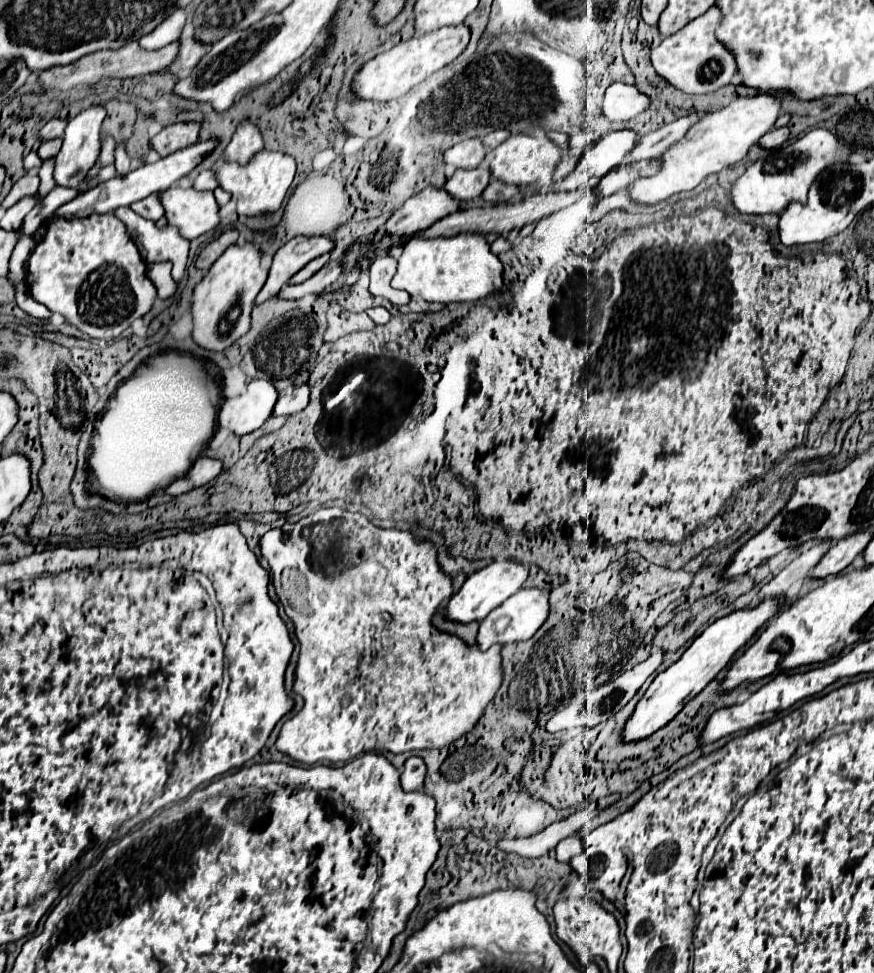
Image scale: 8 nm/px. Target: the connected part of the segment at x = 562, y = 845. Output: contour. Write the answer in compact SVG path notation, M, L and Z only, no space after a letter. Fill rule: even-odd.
M577 836L565 838L565 840L561 840L561 842L557 844L555 852L557 852L557 860L559 860L559 862L569 862L575 854L581 852L581 840L579 840Z

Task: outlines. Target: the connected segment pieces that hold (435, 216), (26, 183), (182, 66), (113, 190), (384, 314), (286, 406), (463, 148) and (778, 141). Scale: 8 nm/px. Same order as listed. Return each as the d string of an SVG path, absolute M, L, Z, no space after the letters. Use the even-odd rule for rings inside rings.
M425 188L423 192L411 196L379 230L377 238L397 236L411 238L417 232L423 232L437 220L445 218L459 210L459 202L453 200L445 190Z
M27 172L27 176L23 176L21 180L15 182L15 186L11 188L9 196L3 200L3 208L11 208L13 204L17 204L21 198L27 198L27 196L35 196L37 194L37 188L39 188L39 176L37 172Z
M183 34L181 36L181 42L179 42L179 52L175 56L175 60L161 72L167 72L167 74L179 74L181 70L187 70L187 68L193 68L193 64L197 64L197 60L201 60L201 56L207 52L207 44L197 44L191 36Z
M209 138L209 140L199 140L197 144L191 144L183 150L177 150L165 158L159 158L155 164L145 164L133 172L129 172L125 176L125 180L121 178L111 178L107 180L105 184L97 184L97 188L91 188L89 192L77 196L75 200L63 204L53 218L59 218L59 216L65 216L65 218L81 218L81 216L89 216L89 214L105 214L105 212L113 212L117 210L119 206L129 206L137 200L143 200L145 196L153 194L153 192L161 192L161 190L167 190L171 184L175 184L179 178L187 176L195 166L199 166L203 162L203 158L217 146L217 138Z
M377 306L377 308L369 308L367 310L367 316L375 322L375 324L387 324L389 322L389 312L385 310L385 308L381 308L381 306Z
M299 384L293 388L291 394L281 394L273 416L285 416L285 414L293 414L293 412L301 412L309 402L309 386L307 384Z
M479 138L463 140L455 146L451 146L445 152L445 164L449 170L473 170L477 168L487 154L487 148Z
M775 128L775 130L769 130L763 138L759 138L757 144L765 150L773 150L773 148L779 148L787 138L789 138L789 128Z

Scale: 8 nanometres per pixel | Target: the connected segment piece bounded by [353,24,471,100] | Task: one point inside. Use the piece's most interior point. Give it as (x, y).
(389, 75)

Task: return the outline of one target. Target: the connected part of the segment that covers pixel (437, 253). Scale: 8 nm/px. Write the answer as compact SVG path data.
M463 232L449 238L413 238L405 244L399 256L397 274L391 280L393 288L409 292L411 298L427 302L475 302L493 294L503 284L503 266L489 250L483 234Z

